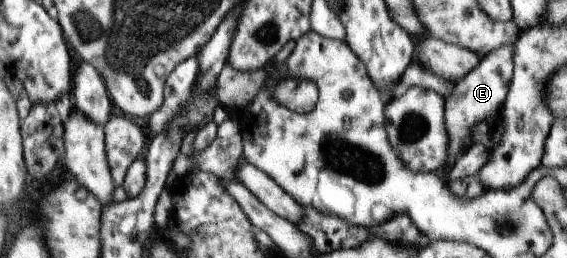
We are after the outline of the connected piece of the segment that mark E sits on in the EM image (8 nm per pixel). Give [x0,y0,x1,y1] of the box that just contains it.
[444,44,513,166]

